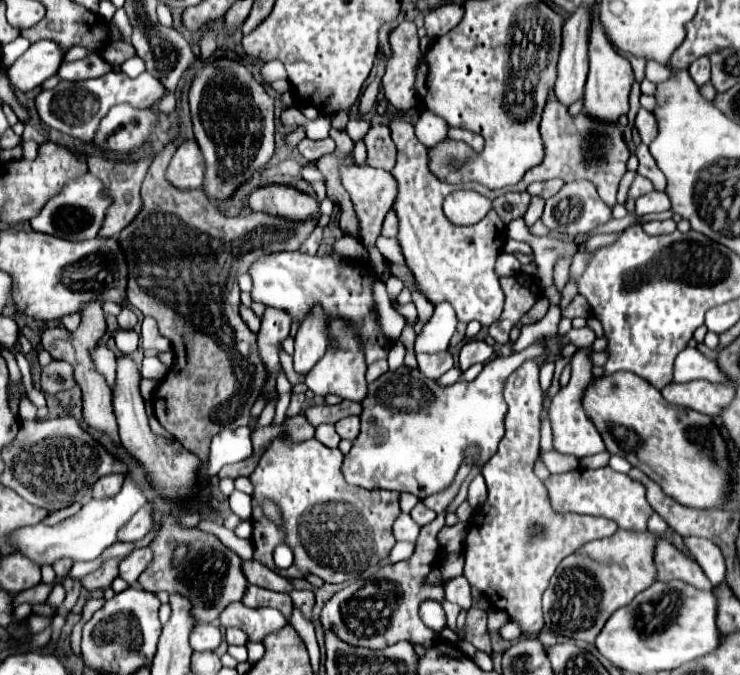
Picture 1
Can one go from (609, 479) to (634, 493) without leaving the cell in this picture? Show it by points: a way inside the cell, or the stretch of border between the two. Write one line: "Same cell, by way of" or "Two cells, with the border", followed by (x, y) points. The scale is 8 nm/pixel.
Same cell, by way of (622, 481)

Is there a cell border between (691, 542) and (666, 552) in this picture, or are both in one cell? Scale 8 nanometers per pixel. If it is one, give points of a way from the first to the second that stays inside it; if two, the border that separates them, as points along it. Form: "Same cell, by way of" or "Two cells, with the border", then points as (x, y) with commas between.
Two cells, with the border (683, 547), (696, 560), (696, 563), (699, 563), (699, 566), (703, 569), (703, 572), (705, 572), (707, 578), (711, 581), (711, 584), (714, 587)

